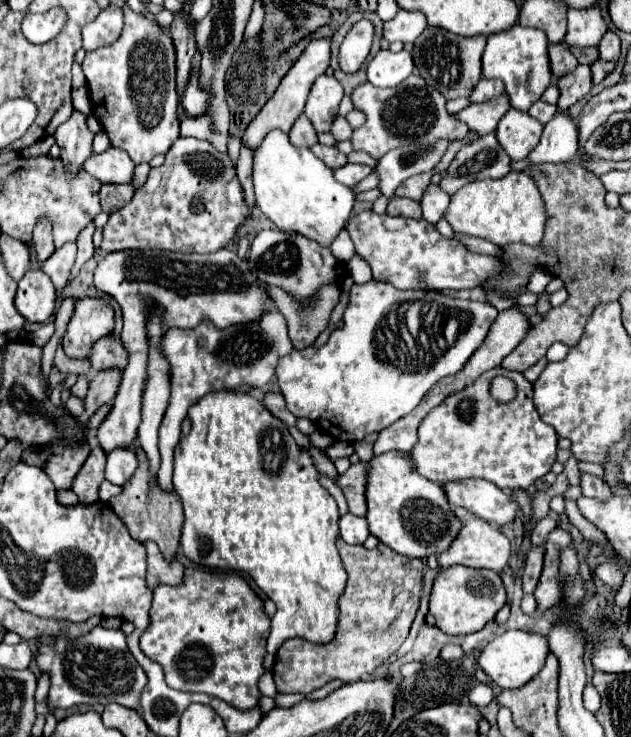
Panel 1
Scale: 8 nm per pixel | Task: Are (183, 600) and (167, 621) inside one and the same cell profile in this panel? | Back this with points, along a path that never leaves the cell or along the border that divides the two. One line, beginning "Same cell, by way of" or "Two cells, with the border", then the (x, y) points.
Same cell, by way of (171, 624)

